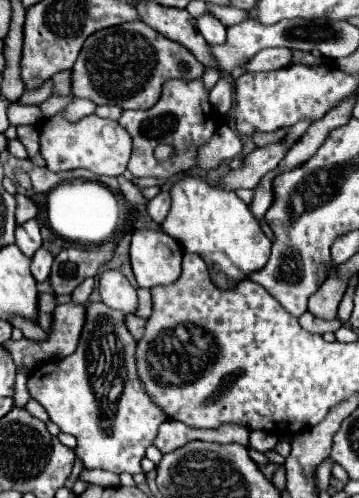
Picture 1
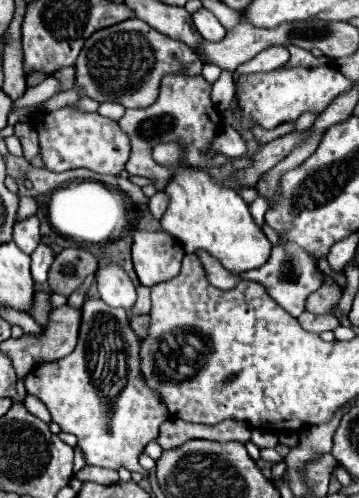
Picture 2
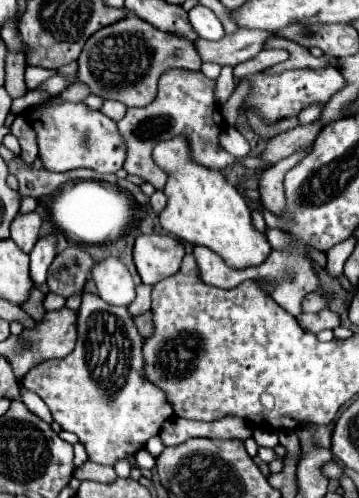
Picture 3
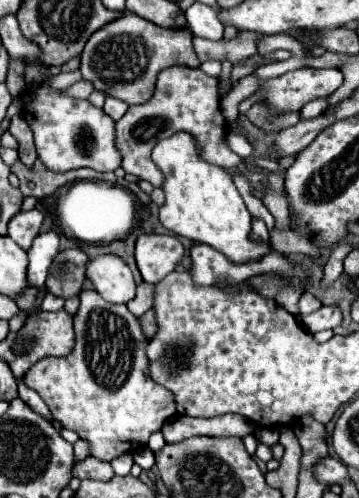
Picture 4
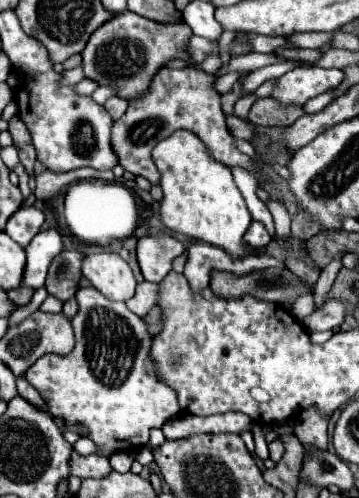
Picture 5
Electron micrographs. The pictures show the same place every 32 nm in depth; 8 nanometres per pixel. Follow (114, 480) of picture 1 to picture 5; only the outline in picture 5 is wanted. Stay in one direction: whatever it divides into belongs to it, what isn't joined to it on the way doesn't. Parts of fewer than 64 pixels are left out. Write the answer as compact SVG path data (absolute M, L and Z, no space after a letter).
M76 450L70 460L70 474L80 478L104 478L112 470L104 456L80 456Z

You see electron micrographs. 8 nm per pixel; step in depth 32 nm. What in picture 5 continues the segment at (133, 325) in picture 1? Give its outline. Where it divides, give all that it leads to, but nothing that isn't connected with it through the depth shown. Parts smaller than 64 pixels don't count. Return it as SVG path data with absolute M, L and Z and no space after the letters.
M158 306L152 308L152 312L148 312L144 320L148 322L148 332L152 332L152 336L156 336L162 330L162 310Z

